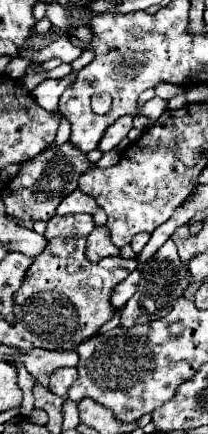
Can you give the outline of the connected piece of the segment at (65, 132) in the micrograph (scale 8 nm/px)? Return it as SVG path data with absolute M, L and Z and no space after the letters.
M63 117L63 119L61 119L61 127L59 127L59 131L57 131L57 137L55 137L55 141L49 145L49 149L51 149L51 147L57 147L57 145L67 143L67 141L69 141L69 133L71 133L69 121L65 121L65 117Z

